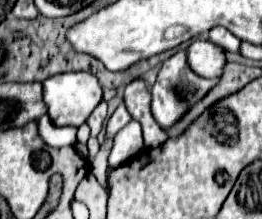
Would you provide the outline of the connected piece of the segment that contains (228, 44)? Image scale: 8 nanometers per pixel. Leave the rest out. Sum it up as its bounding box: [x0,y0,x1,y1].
[208,26,240,52]

